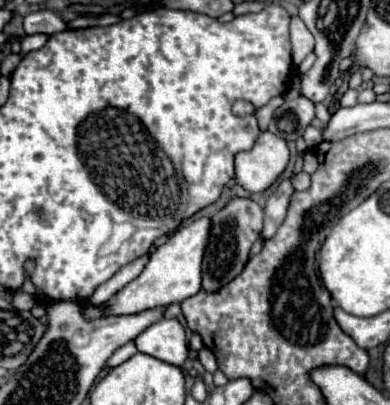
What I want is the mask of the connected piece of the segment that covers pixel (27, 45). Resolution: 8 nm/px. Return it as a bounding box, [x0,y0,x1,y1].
[20,34,48,56]

